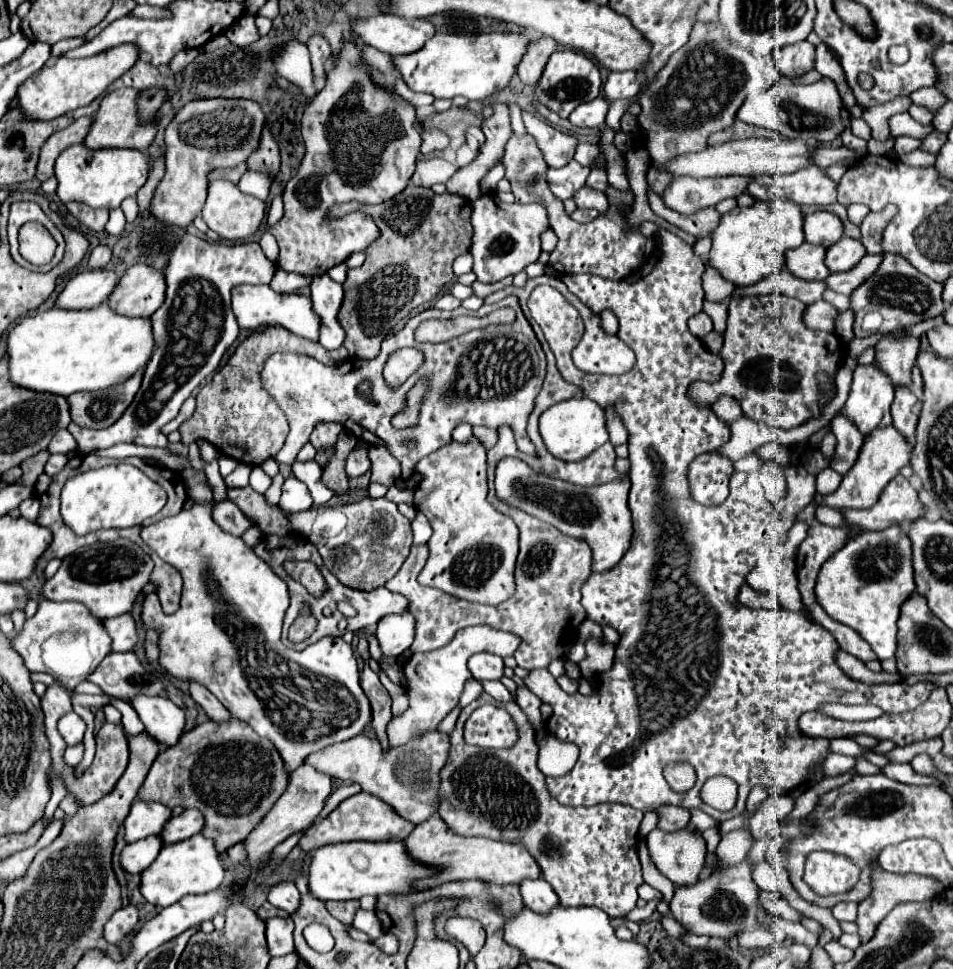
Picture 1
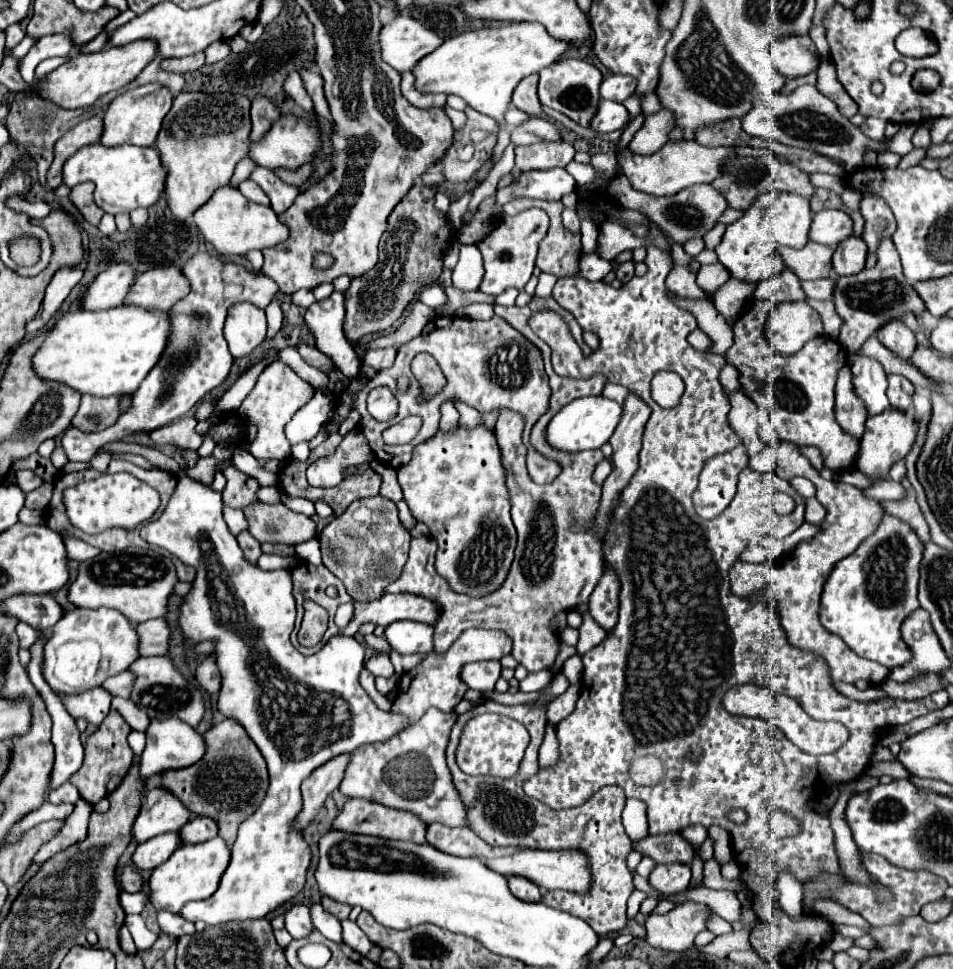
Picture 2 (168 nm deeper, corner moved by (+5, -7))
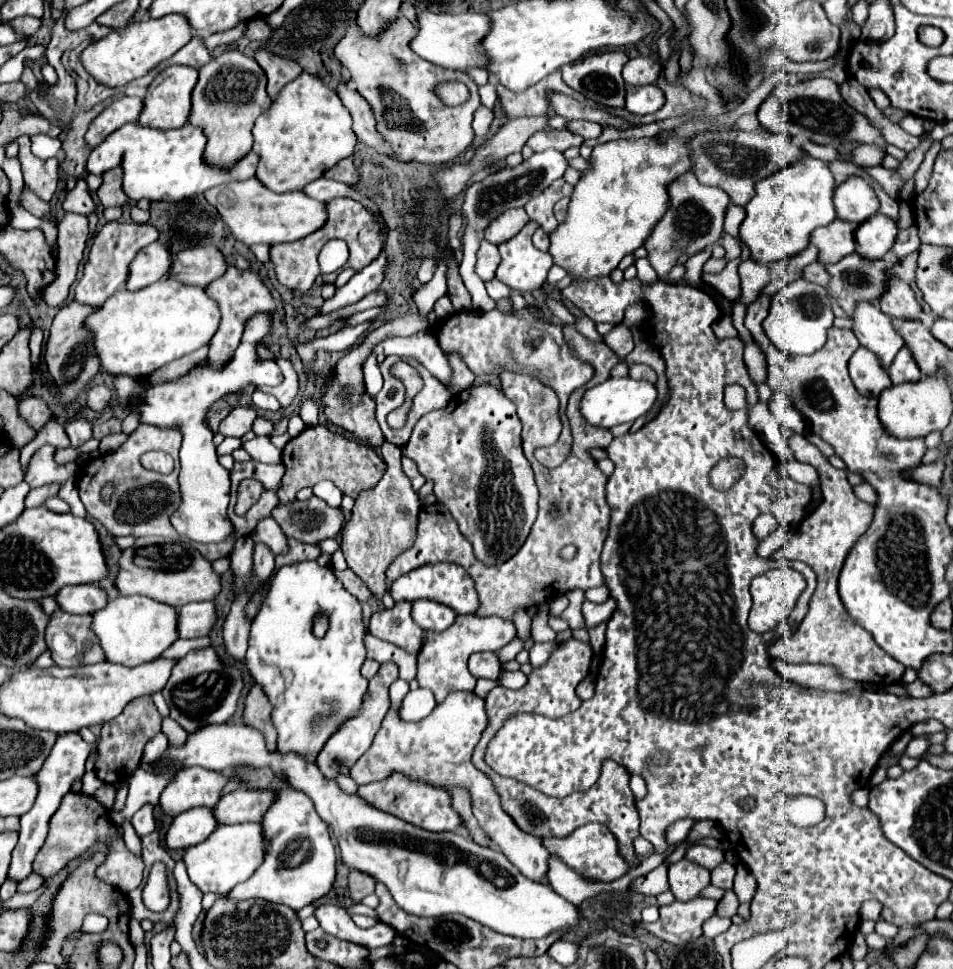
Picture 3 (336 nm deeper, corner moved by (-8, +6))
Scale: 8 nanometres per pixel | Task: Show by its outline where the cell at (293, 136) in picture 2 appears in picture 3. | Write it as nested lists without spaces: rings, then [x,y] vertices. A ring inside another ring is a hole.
[[[301,72],[281,88],[269,110],[265,110],[252,130],[252,151],[259,155],[257,178],[273,192],[301,192],[311,180],[321,178],[339,160],[351,156],[357,146],[353,120],[337,92],[321,78]]]

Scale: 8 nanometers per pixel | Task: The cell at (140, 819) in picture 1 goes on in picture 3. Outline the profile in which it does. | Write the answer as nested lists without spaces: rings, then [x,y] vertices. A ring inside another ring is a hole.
[[[199,766],[183,768],[163,790],[159,804],[169,816],[177,816],[197,806],[215,808],[215,804],[221,800],[221,790],[235,776],[239,776],[239,772],[223,774]]]

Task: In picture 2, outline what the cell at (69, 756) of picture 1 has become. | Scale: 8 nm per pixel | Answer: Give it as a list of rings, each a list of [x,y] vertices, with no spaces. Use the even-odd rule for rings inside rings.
[[[64,783],[62,787],[52,789],[52,791],[48,793],[48,801],[50,801],[50,803],[76,803],[78,799],[80,799],[78,789],[76,789],[72,783]]]

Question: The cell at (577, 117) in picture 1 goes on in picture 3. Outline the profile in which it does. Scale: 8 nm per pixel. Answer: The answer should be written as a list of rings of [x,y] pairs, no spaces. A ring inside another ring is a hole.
[[[657,84],[627,86],[625,108],[633,114],[653,114],[665,104],[665,94]]]

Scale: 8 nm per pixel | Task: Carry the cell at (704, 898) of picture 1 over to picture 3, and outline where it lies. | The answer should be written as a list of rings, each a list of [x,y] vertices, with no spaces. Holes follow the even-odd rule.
[[[695,898],[691,902],[673,902],[669,906],[659,908],[659,920],[653,924],[645,924],[645,928],[675,946],[689,944],[701,936],[701,926],[707,918],[715,914],[715,900]]]

